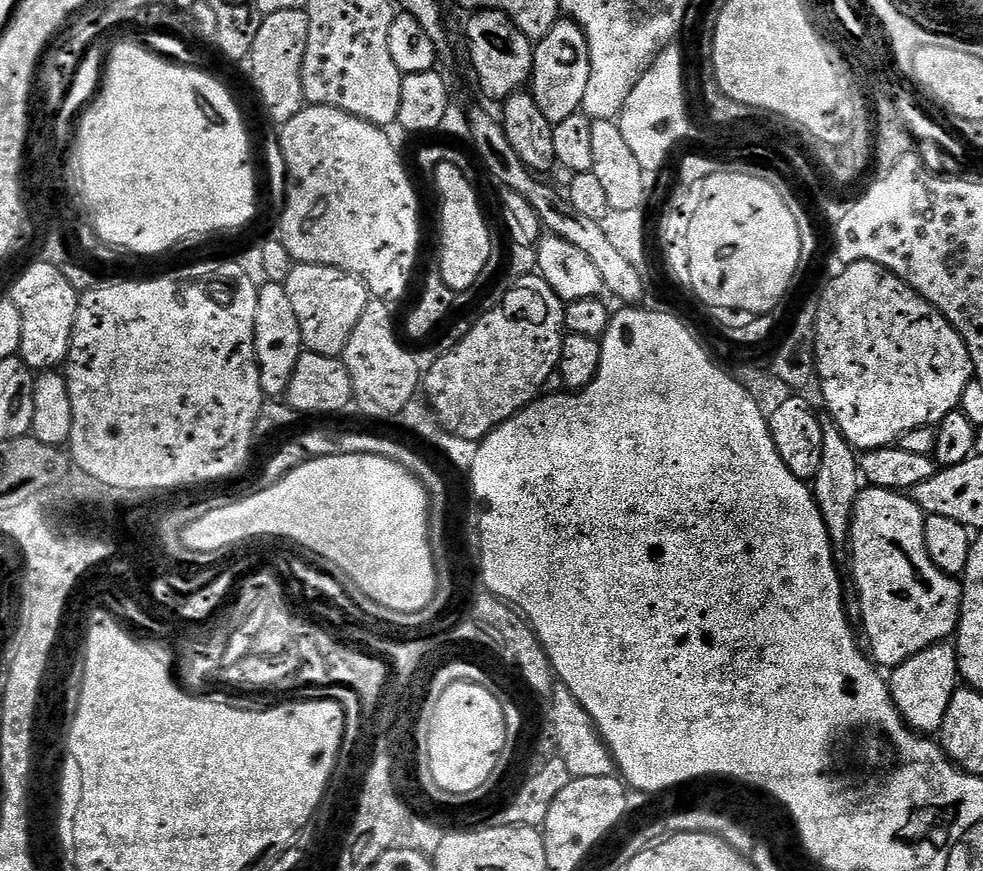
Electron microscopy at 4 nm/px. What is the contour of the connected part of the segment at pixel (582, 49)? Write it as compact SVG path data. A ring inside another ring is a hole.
M569 18L557 20L546 38L535 41L532 53L530 91L542 109L542 114L553 126L581 111L580 103L586 98L586 86L590 82L590 50L586 34L576 21Z

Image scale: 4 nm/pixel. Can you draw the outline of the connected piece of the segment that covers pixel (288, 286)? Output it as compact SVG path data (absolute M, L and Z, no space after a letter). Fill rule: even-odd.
M293 263L283 285L298 318L298 330L302 330L305 349L323 356L343 357L346 342L350 342L350 334L354 334L354 326L358 326L358 318L362 318L362 310L368 305L368 287L341 268L298 263Z

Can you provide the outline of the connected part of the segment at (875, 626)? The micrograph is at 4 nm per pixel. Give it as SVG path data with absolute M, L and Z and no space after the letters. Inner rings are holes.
M871 486L861 491L854 506L850 537L852 576L856 579L860 616L864 619L864 632L868 635L867 651L871 659L884 670L897 668L906 662L906 658L914 658L914 654L926 650L926 646L945 643L955 637L956 627L960 625L962 584L957 577L947 576L938 570L938 566L934 566L926 550L925 515L913 502L911 495Z

